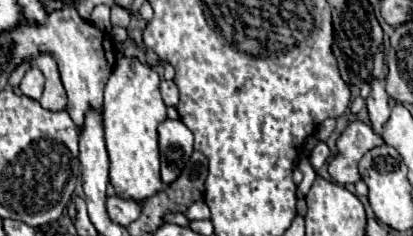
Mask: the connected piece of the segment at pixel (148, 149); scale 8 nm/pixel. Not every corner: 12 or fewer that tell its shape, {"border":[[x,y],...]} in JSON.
{"border":[[118,58],[102,104],[110,184],[142,204],[164,188],[160,76]]}

